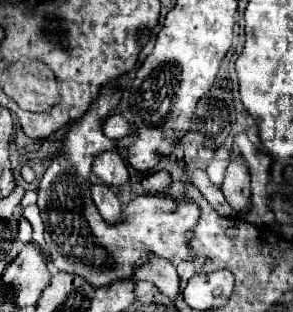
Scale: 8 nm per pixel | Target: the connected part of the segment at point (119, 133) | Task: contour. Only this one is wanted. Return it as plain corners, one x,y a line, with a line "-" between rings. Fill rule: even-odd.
112,115
104,121
103,132
108,138
119,140
132,135
132,125
122,115

